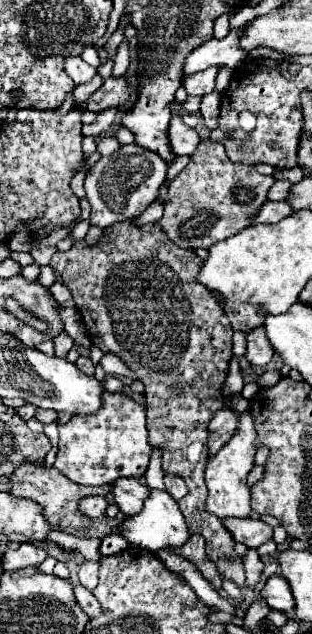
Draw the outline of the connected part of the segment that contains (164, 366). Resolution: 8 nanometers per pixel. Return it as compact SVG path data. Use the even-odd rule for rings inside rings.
M123 221L107 227L101 241L93 247L89 247L85 241L79 241L67 253L57 251L51 257L49 265L61 275L61 281L73 293L93 345L97 345L105 353L115 353L117 357L121 357L121 361L131 367L137 379L145 385L149 443L163 449L163 471L183 477L189 487L189 493L179 501L179 509L187 519L187 527L191 533L201 533L205 537L207 557L217 565L219 575L233 581L237 587L245 587L245 569L241 567L241 557L233 549L233 535L229 535L219 517L205 511L207 485L203 479L203 471L209 461L207 425L213 413L219 409L233 409L239 413L249 411L251 401L241 395L231 395L229 399L223 395L223 385L229 375L229 359L233 357L233 329L225 315L225 309L213 299L205 285L197 283L201 263L203 261L195 251L187 251L171 243L161 231L159 223L135 227L133 221Z

